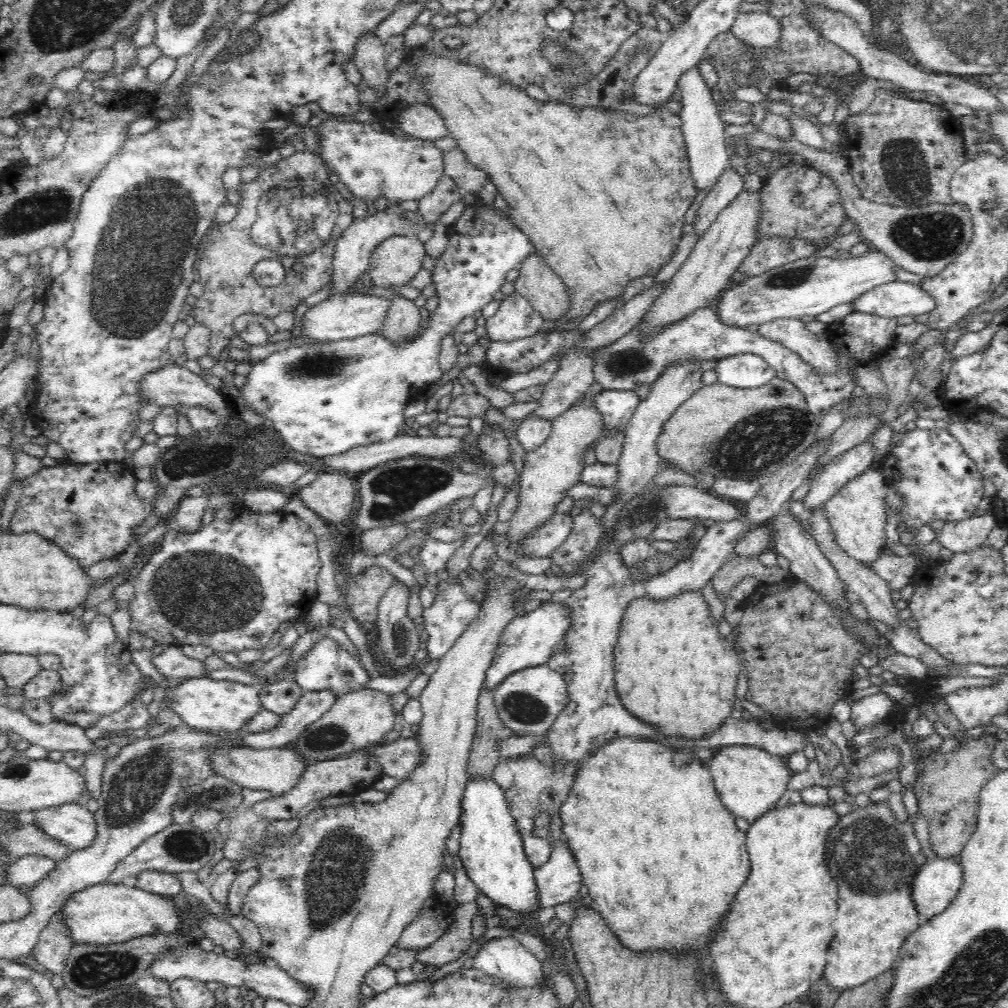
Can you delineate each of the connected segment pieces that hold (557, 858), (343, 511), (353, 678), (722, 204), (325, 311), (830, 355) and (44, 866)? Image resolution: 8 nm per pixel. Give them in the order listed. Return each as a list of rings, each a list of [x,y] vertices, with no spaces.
[[[559,833],[558,842],[554,840],[551,844],[548,862],[534,871],[541,908],[570,903],[583,885],[582,873],[567,838]]]
[[[346,472],[319,473],[309,485],[298,490],[297,496],[329,525],[350,516],[356,489]]]
[[[320,638],[305,656],[306,658],[298,663],[298,669],[293,676],[303,692],[330,690],[336,693],[336,697],[341,698],[350,692],[364,689],[364,684],[371,679],[361,662],[354,658],[354,654],[350,654],[332,638]]]
[[[732,168],[723,173],[718,182],[707,194],[698,210],[698,216],[693,223],[693,234],[702,236],[709,226],[716,221],[722,210],[725,210],[737,196],[743,192],[744,180]]]
[[[334,294],[321,303],[306,308],[302,324],[302,334],[314,342],[339,341],[366,334],[380,333],[390,308],[390,298],[378,295]]]
[[[776,318],[772,322],[765,322],[759,325],[757,333],[799,354],[820,374],[836,374],[838,370],[836,349],[828,337],[808,331],[805,323],[798,318]]]
[[[38,855],[13,857],[5,866],[7,884],[14,887],[34,887],[55,869],[58,863],[51,858]]]

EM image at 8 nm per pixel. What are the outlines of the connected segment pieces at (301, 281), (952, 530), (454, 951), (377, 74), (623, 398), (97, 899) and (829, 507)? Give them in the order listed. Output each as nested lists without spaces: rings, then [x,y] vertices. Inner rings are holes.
[[[310,151],[296,152],[276,164],[261,165],[259,176],[249,184],[241,184],[237,190],[241,195],[237,216],[227,224],[212,224],[202,244],[196,269],[196,281],[204,285],[204,293],[197,298],[192,314],[197,324],[210,329],[208,355],[217,359],[230,344],[234,334],[232,324],[240,314],[262,314],[272,319],[280,312],[295,311],[298,304],[305,302],[308,296],[316,294],[329,284],[334,272],[333,258],[338,237],[355,222],[352,204],[343,198],[335,184],[330,182],[322,158]],[[266,258],[277,258],[286,269],[288,276],[280,286],[265,288],[254,279],[256,264]],[[295,263],[303,264],[304,272],[296,274],[293,271]]]
[[[989,510],[984,516],[946,521],[942,529],[935,532],[935,540],[953,553],[964,552],[986,543],[987,536],[997,525],[996,518]]]
[[[476,901],[469,904],[457,905],[454,908],[455,916],[449,923],[447,931],[434,944],[424,949],[418,949],[416,961],[426,966],[434,964],[444,966],[452,960],[466,954],[472,943],[472,918],[477,913]]]
[[[371,31],[364,34],[355,47],[356,54],[353,60],[361,72],[361,80],[376,91],[378,100],[383,99],[390,76],[384,65],[389,53],[387,42],[381,42]]]
[[[602,389],[599,393],[593,396],[593,406],[602,415],[602,423],[604,423],[603,430],[610,430],[613,428],[620,427],[631,420],[636,407],[642,402],[638,398],[638,395],[633,390],[604,390]]]
[[[104,882],[76,892],[62,907],[62,921],[74,943],[107,945],[148,935],[176,934],[182,926],[182,915],[180,908],[167,897],[140,890],[128,882]]]
[[[872,466],[847,482],[825,502],[825,513],[832,536],[840,548],[861,563],[873,562],[881,554],[886,542],[886,505],[884,498],[890,488],[886,477]]]

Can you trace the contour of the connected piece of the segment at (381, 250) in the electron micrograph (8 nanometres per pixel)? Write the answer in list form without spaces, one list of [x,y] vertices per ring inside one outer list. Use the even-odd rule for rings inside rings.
[[[417,235],[383,240],[371,254],[369,274],[376,287],[392,289],[409,285],[422,270],[425,243]]]

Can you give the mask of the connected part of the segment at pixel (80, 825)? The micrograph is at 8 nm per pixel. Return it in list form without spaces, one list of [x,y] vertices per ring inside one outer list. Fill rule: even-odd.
[[[76,802],[51,806],[33,813],[33,824],[40,825],[44,833],[64,843],[70,850],[84,850],[96,838],[95,813]]]

